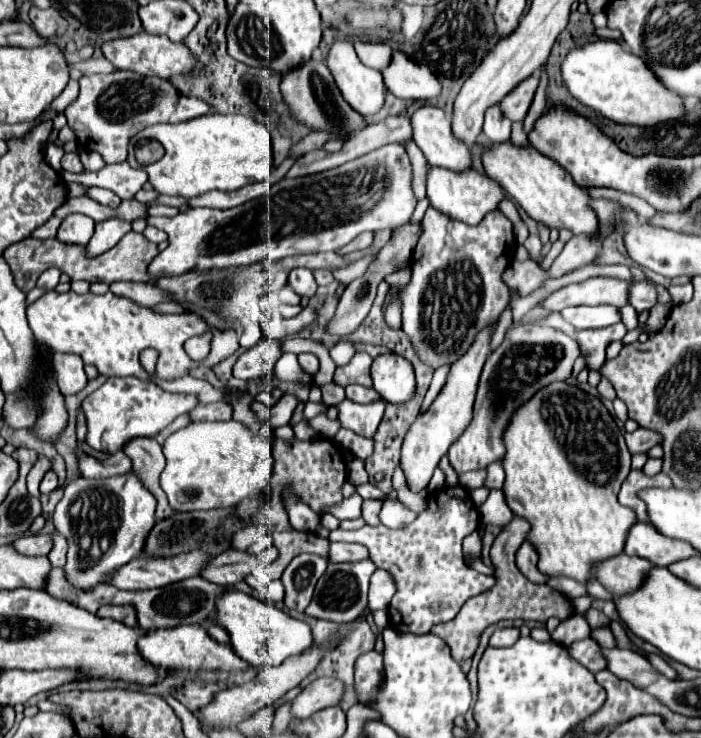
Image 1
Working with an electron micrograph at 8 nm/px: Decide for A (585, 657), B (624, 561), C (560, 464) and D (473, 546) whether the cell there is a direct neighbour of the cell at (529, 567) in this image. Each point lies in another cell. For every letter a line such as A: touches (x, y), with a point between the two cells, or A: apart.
A: apart
B: apart
C: touches (538, 557)
D: apart

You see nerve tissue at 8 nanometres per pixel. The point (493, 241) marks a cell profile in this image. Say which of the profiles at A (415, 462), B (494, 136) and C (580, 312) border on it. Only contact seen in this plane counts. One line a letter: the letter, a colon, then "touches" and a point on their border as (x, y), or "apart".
A: touches (471, 345)
B: apart
C: apart

